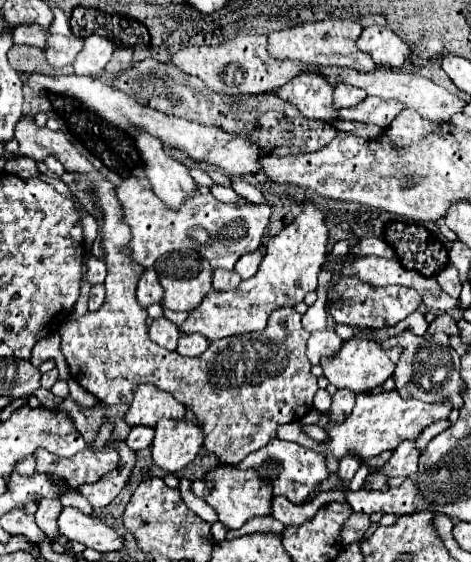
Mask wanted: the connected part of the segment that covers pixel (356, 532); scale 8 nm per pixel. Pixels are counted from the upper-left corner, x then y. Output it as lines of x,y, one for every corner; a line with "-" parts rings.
352,513
346,519
346,525
342,527
342,541
344,543
360,541
364,537
364,533
368,531
370,523
372,523
370,521
370,515
366,515
366,513

